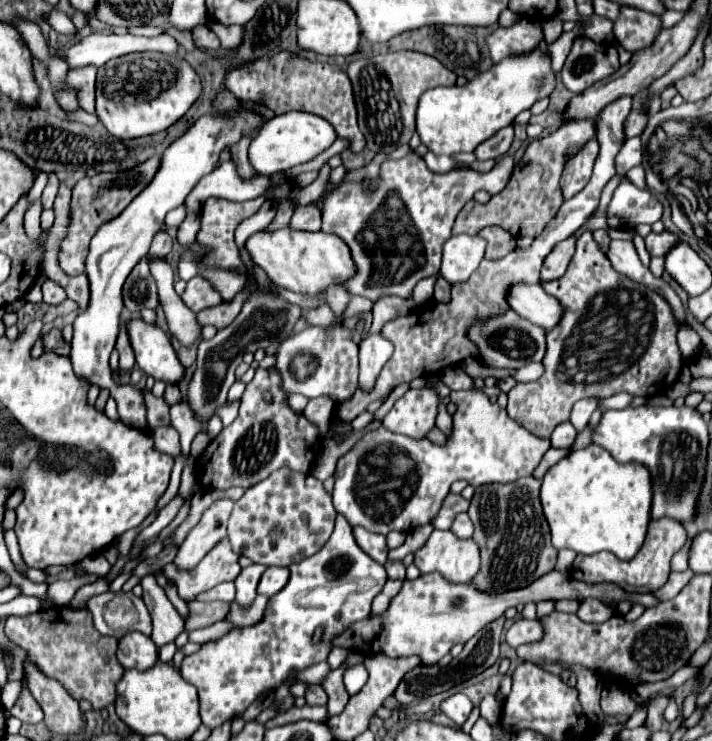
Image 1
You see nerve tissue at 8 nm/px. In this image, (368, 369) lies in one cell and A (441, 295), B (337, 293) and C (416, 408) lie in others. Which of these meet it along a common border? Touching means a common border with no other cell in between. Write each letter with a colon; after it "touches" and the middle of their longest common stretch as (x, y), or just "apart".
A: apart
B: apart
C: apart

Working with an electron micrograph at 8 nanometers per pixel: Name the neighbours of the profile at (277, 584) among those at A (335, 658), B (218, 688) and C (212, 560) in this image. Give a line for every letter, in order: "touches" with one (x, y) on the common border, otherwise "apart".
A: apart
B: touches (284, 585)
C: apart

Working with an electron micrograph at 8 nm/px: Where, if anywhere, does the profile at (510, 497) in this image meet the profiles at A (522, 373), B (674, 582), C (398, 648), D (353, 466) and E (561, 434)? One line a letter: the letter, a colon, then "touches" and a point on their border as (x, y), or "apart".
A: apart
B: apart
C: touches (510, 589)
D: touches (503, 483)
E: apart

